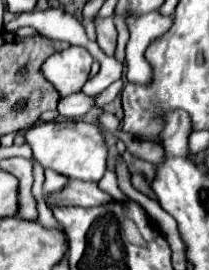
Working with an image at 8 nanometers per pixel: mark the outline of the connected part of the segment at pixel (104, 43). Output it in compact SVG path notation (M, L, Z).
M105 17L105 19L97 21L97 43L105 55L109 55L109 57L115 55L117 29L113 23L113 17Z

